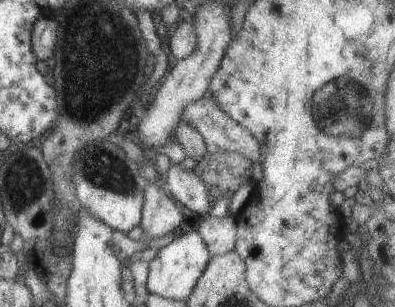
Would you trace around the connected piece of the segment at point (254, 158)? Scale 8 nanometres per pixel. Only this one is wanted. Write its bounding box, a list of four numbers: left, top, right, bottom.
[181,98,263,162]

